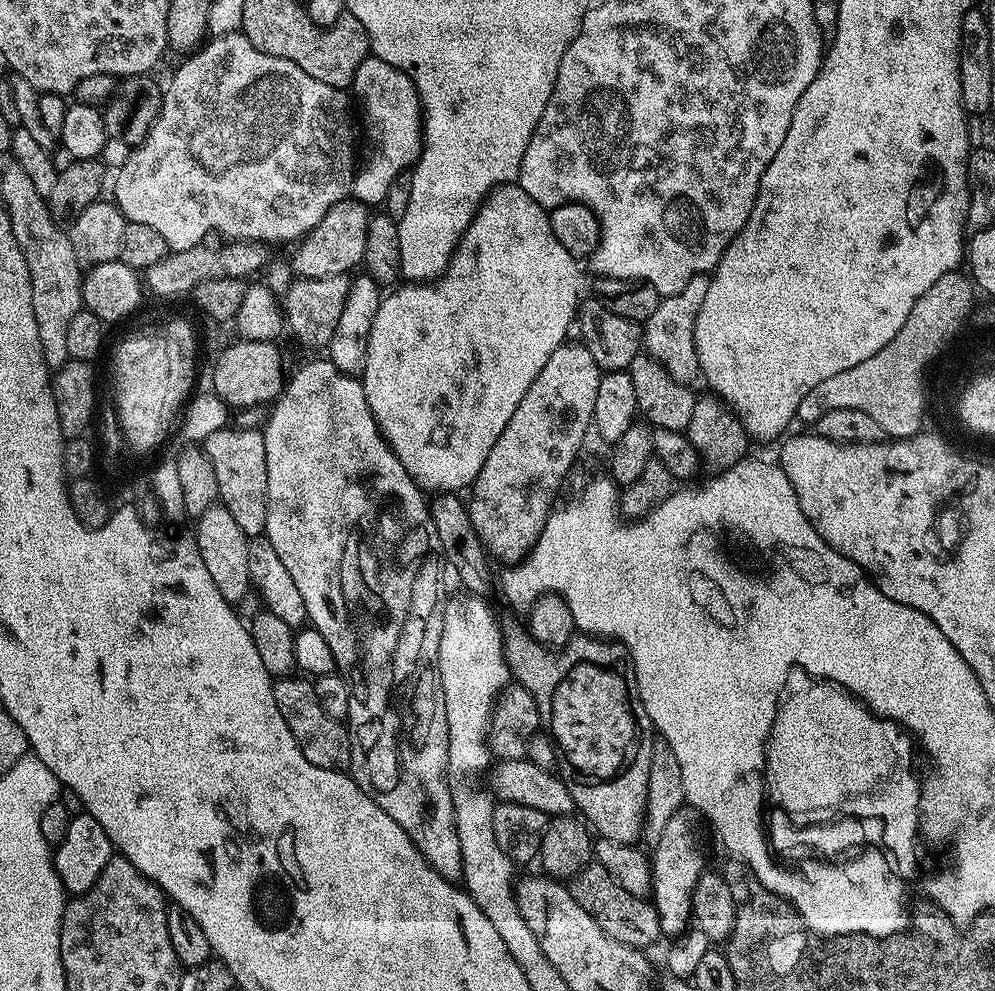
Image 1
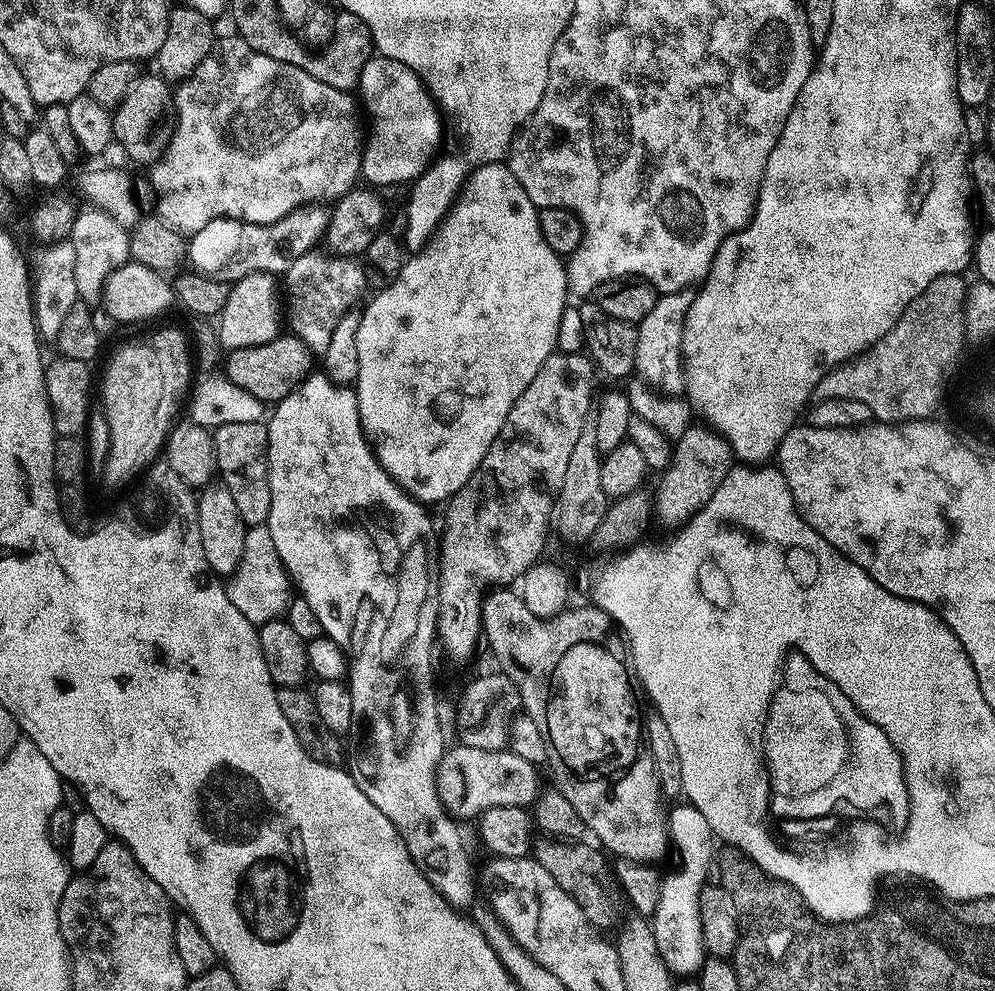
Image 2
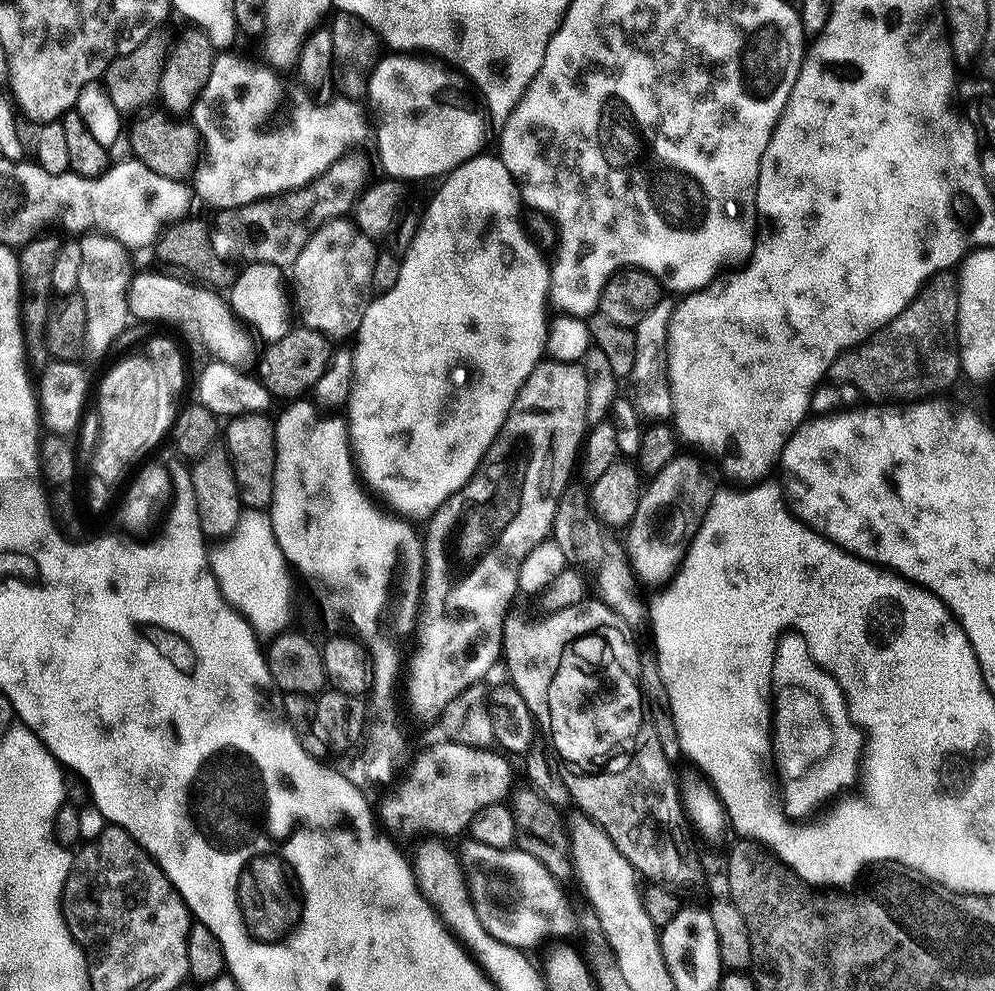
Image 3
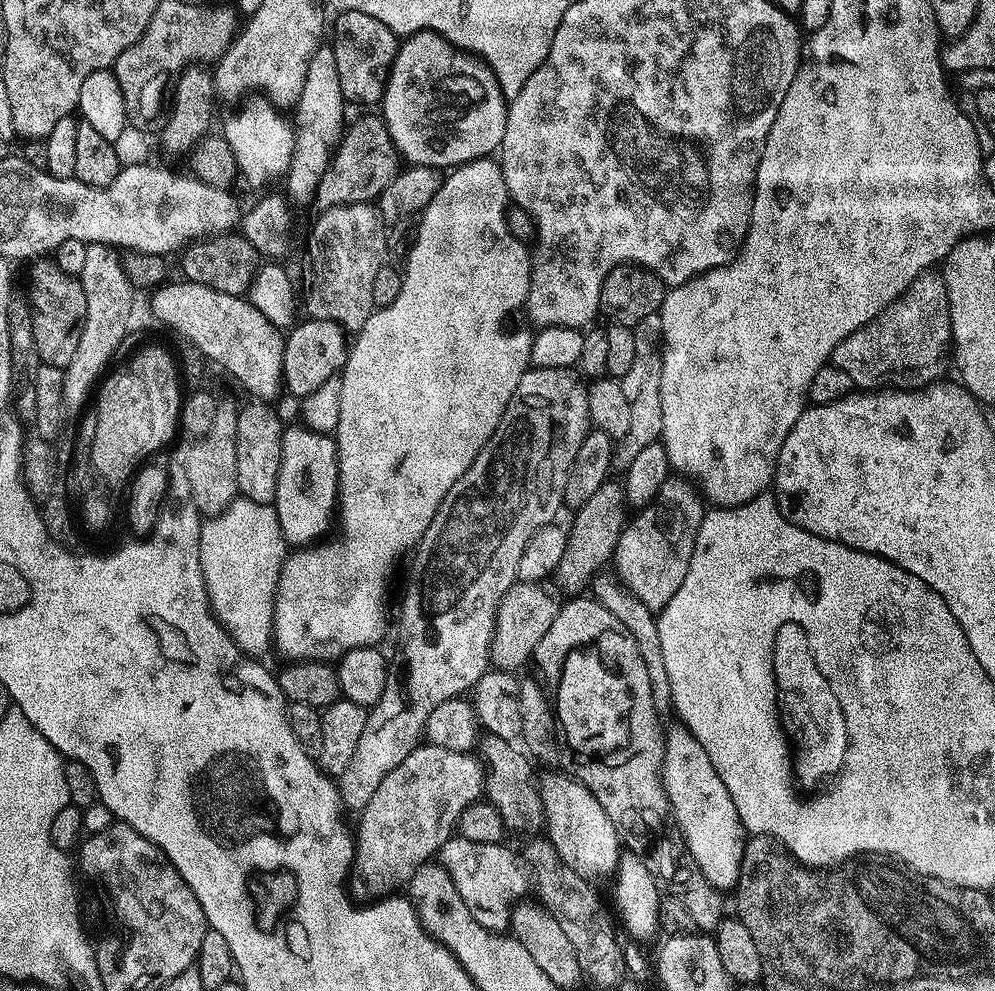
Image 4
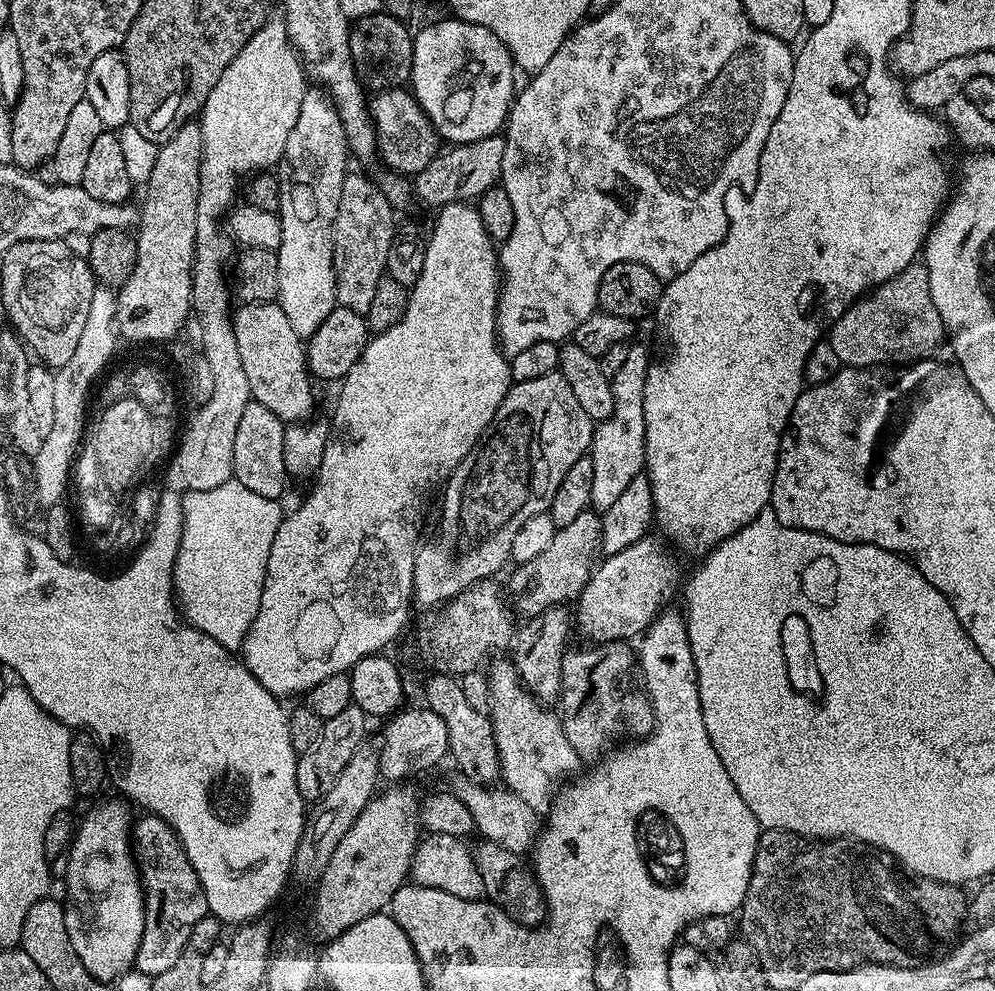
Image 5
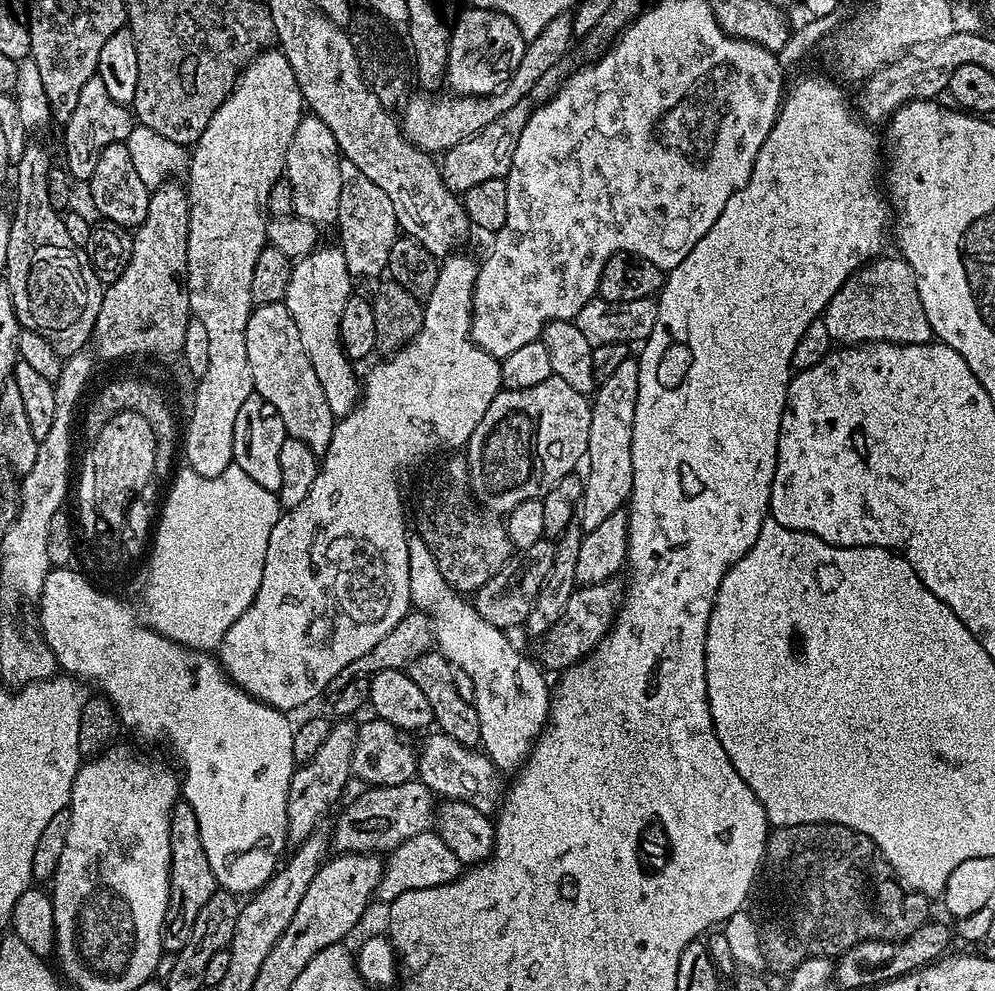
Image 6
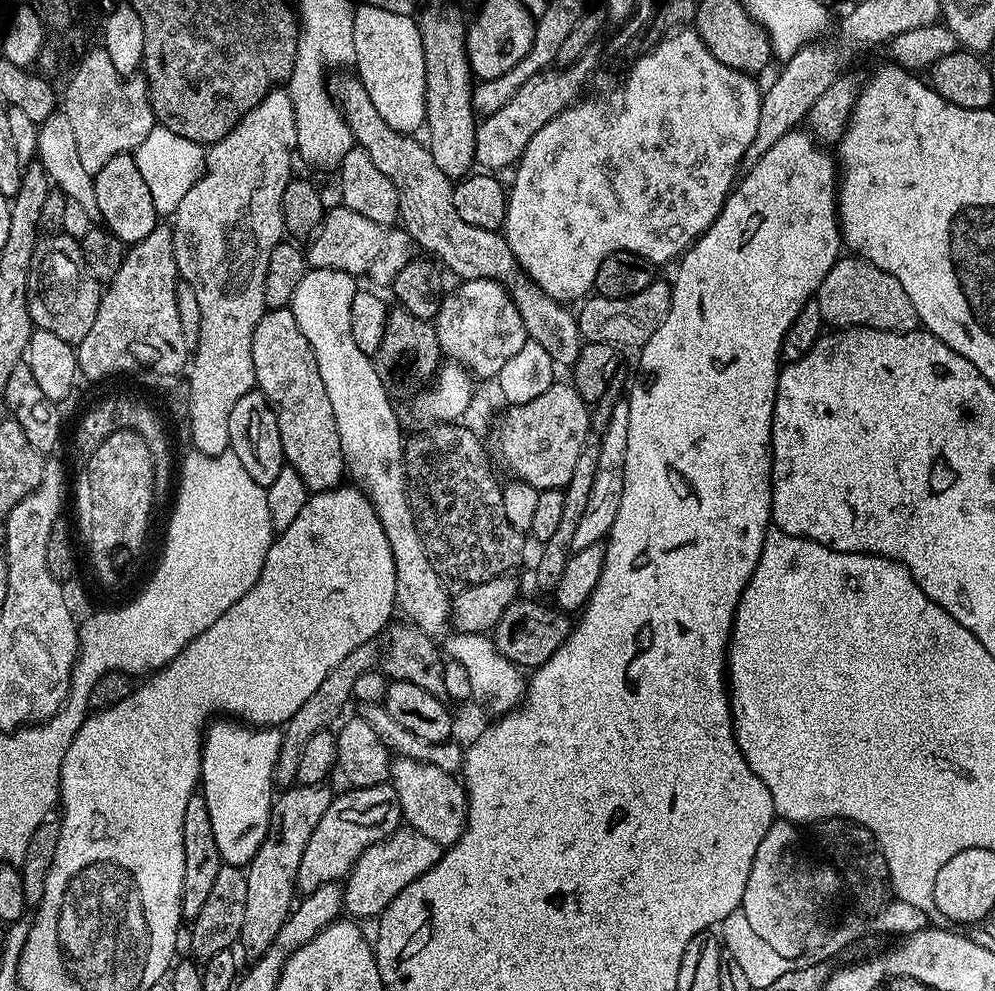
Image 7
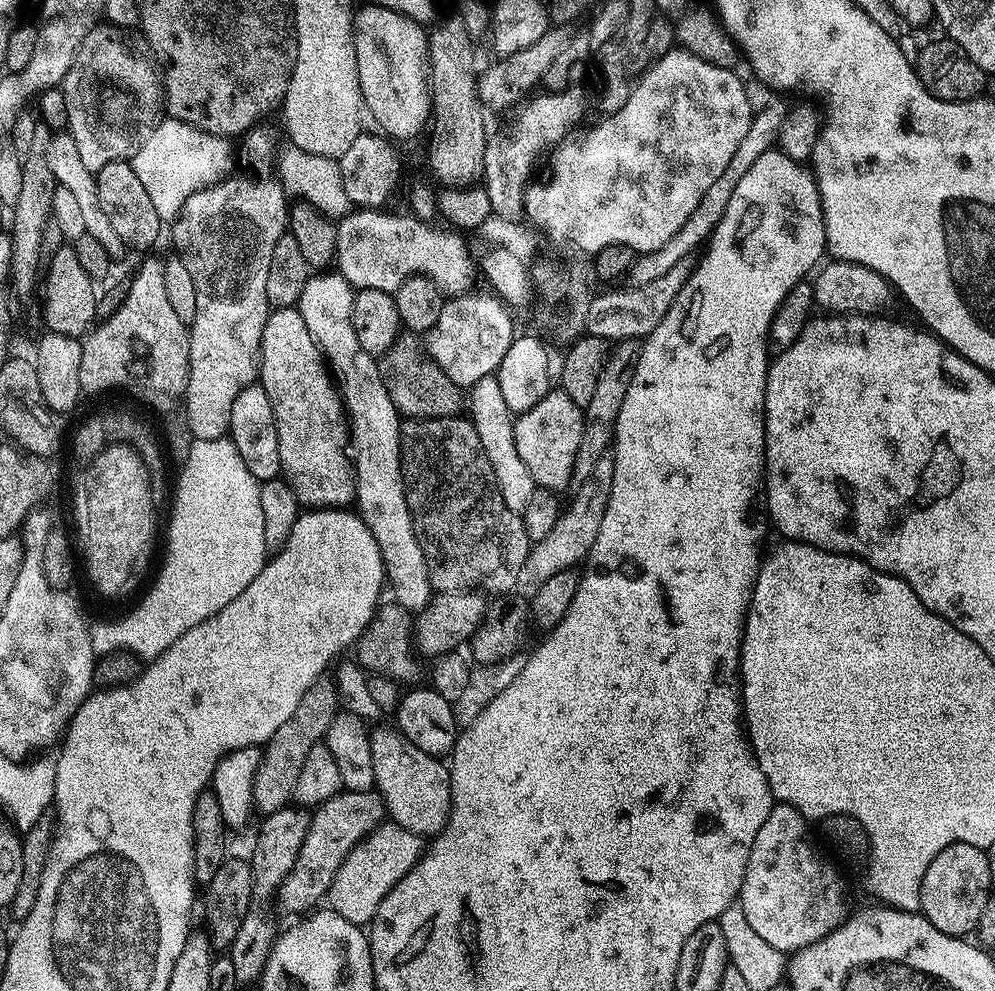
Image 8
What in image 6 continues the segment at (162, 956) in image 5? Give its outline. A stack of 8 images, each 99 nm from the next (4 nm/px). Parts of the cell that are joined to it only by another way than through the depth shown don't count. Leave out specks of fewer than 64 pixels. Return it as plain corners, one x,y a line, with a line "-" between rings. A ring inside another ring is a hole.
184,799
176,801
170,822
170,898
162,930
162,942
165,953
175,954
190,942
190,930
201,912
202,906
210,902
210,898
218,891
214,878
214,870
210,870
210,862
206,858
206,850
202,850
202,834
198,834
198,818
194,818
194,810

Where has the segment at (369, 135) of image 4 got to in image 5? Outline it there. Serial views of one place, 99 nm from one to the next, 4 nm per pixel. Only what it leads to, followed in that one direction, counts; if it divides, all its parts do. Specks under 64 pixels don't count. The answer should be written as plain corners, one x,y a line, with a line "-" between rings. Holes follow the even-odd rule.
404,86
380,90
371,97
372,124
376,127
379,159
388,160
387,167
399,174
415,176
438,155
438,137
431,118
424,113
416,97

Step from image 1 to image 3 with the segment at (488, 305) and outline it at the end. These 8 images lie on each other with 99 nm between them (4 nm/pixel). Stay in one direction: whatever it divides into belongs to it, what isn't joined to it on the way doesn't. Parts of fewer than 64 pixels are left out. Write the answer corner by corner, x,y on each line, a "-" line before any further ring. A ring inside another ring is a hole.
481,154
470,158
462,166
458,166
443,177
439,183
440,190
433,196
424,218
408,244
408,253
400,260
398,282
394,282
389,292
381,292
369,300
368,309
362,318
362,326
354,337
356,343
356,348
354,347
352,352
354,382
346,405
346,413
348,412
346,431
350,451
358,469
359,479
367,487
369,484
392,507
389,509
396,516
407,518
412,522
427,521
440,509
442,502
446,502
455,492
462,490
462,486
466,486
466,482
478,470
486,450
490,450
498,430
502,430
512,409
514,398
518,398
526,378
530,378
536,365
546,356
544,346
550,327
549,309
546,307
550,264
545,253
536,246
524,228
519,186
500,161
499,155
488,155

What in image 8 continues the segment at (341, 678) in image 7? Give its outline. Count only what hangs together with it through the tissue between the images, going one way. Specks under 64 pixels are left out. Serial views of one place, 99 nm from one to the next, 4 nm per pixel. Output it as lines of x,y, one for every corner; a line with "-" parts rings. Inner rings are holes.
325,674
311,684
310,689
302,694
294,712
278,726
261,751
259,766
252,780
251,805
256,812
260,812
259,815
276,813
291,801
294,783
298,780
302,763
315,744
327,735
339,706
335,679

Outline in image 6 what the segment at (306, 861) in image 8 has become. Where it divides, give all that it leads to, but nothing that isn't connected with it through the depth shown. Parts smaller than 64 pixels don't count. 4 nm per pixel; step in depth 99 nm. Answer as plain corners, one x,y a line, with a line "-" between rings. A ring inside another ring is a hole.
419,778
407,780
393,788
372,786
364,791
368,792
354,797
348,805
345,803
339,809
340,817
330,828
330,844
337,853
387,854
418,834
433,831
438,800

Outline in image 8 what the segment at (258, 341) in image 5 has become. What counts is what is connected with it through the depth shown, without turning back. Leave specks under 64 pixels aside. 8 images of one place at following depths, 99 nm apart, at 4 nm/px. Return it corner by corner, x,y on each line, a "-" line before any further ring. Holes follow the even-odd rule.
299,307
277,308
269,311
268,321
262,330
258,380
259,383
264,385
264,389
270,398
272,409
274,410
276,429
278,430
278,454
280,455
282,478
292,487
292,493
296,495
297,501
312,510
319,510
321,508
347,509
356,498
356,473
354,471
354,460
350,455
350,425
346,415
346,407
340,397
339,387
328,367
328,361
325,360
323,352
320,351
320,347
316,344
316,339
310,334
310,330
306,330
306,322
302,322
302,314
300,313

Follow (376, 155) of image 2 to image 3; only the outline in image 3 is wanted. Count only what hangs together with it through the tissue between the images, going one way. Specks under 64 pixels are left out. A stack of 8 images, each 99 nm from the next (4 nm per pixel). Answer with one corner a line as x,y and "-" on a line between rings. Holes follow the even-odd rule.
384,54
376,64
376,69
372,72
372,78
368,83
367,103
372,103
376,107
376,112
380,115
380,121
376,124
376,144
379,147
380,164
384,167
383,175
393,180
403,180
411,182
411,180
424,180
427,176
437,176
443,178
452,172
458,166
462,166
470,158
481,155
485,151
484,143
488,140
488,120
489,117
483,111
472,105
472,100
463,92
465,77
459,71
453,70
447,63
441,62
436,58
426,58
423,60
420,54

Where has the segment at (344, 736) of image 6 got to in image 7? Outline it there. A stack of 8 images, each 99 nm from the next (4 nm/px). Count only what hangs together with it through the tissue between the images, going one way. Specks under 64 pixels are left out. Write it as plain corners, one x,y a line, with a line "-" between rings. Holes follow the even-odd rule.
327,783
296,784
285,787
280,792
281,796
279,793
273,799
266,838
252,861
246,865
246,918
242,918
238,948
249,956
249,961
255,962
270,950
270,944
278,938
278,930
282,930
294,907
292,895
298,892
298,865
302,862
302,853
310,843
322,814
330,810
334,792
328,787

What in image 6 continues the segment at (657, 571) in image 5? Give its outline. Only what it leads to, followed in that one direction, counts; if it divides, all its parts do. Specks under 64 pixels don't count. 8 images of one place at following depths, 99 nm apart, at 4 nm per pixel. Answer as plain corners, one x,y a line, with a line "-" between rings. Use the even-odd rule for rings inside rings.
613,578
594,586
577,587
570,594
563,616
554,622
554,626
547,633
539,637
538,663
541,669
549,673
550,671
556,672
555,674
563,673
564,669
573,668
578,661
590,655
600,645
604,635
612,629
612,621
620,611
622,599
620,582
619,579

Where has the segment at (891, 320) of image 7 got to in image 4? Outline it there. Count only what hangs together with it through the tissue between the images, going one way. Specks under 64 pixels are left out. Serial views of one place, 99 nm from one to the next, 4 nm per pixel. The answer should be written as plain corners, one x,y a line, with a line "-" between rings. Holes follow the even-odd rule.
939,271
920,272
894,302
890,302
866,326
854,330
832,351
831,363
850,374
860,390
885,386
907,386
915,390
925,382
936,382
944,372
944,359
952,348
950,306
944,277

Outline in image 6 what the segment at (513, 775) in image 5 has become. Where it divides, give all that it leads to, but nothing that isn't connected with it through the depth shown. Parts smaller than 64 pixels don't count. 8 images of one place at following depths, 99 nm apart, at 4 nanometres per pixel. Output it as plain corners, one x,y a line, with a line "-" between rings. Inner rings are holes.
418,534
409,535
408,549
410,550
410,598
412,608
417,612
424,612
432,623
432,635
438,651
452,663
453,668
465,672
474,682
474,698
472,703
478,710
478,726
480,727
479,747
485,756
489,756
501,773
515,773
523,765
531,752
536,739
540,737
548,723
548,709
550,707
550,684
544,681
545,673
535,659
527,660
518,649
512,645
507,631
490,626
486,618
477,614
475,607
468,604
463,595
449,586
446,578
438,571
438,562
434,554
422,542

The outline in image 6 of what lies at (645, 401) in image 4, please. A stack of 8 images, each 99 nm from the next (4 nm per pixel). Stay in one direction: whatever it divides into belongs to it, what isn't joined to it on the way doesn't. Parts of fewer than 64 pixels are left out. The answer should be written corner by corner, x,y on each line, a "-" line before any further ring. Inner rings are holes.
629,358
610,374
610,378
599,381
591,401
590,438
586,453
586,464
592,469
583,477
584,497
580,499
578,517
584,532
595,530
610,514
621,511
632,497
634,482
634,458
630,454
634,406
638,406
639,359

